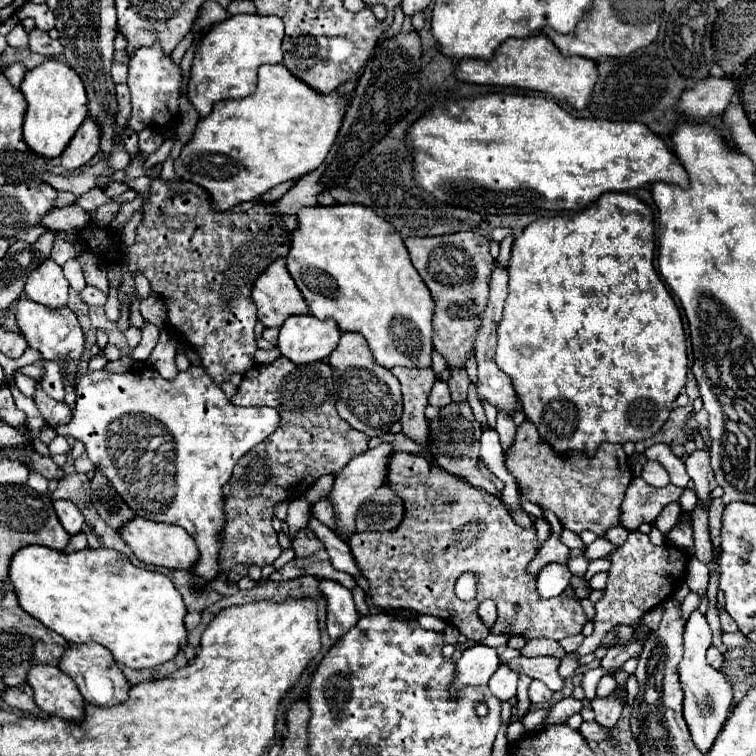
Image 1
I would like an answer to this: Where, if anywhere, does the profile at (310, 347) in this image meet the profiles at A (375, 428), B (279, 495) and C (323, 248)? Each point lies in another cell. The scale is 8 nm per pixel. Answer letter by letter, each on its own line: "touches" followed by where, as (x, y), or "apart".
A: touches (335, 347)
B: touches (301, 364)
C: touches (326, 320)

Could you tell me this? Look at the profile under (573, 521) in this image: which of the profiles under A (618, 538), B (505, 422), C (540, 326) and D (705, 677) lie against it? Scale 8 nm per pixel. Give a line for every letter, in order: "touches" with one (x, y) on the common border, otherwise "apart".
A: touches (610, 528)
B: touches (513, 438)
C: touches (569, 451)
D: apart

